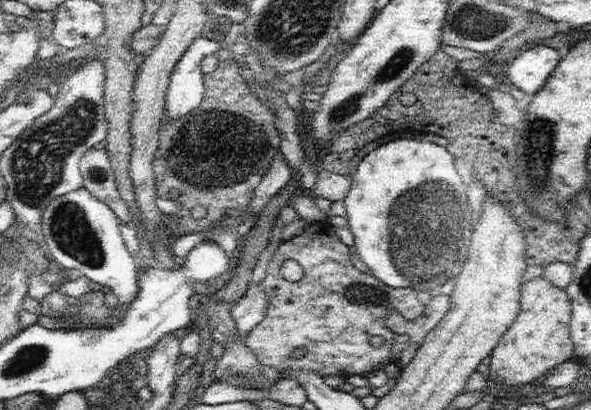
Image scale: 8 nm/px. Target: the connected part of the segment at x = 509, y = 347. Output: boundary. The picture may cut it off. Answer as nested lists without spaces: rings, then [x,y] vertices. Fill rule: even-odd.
[[[540,276],[524,282],[520,293],[520,311],[490,354],[490,383],[497,387],[529,384],[574,356],[569,330],[573,307],[565,289]]]

